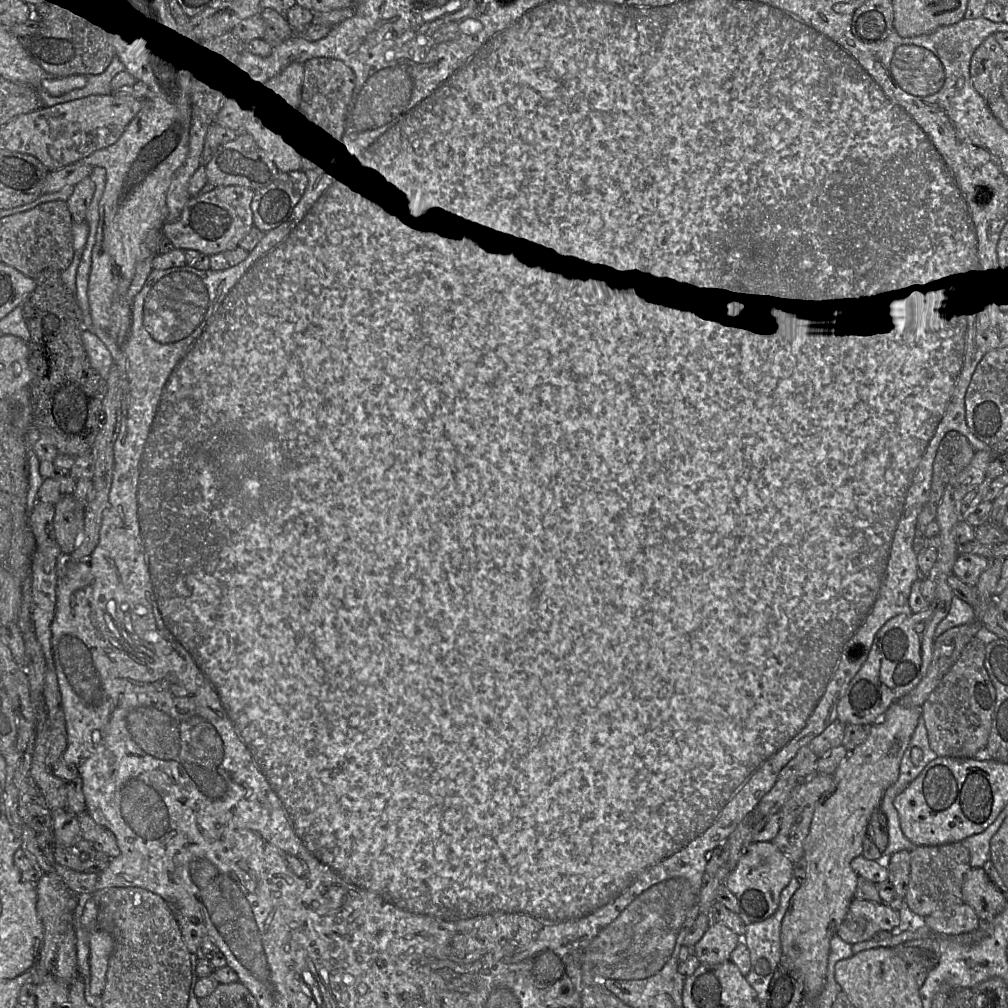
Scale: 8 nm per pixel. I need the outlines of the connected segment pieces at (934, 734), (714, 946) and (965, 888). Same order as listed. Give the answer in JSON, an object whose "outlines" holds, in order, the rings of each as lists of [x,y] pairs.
{"outlines":[[[[974,636],[922,705],[929,745],[938,757],[971,758],[987,746],[996,691],[985,668],[985,647]]],[[[712,922],[694,946],[694,955],[702,964],[719,964],[730,960],[732,951],[741,940],[721,922]]],[[[970,868],[962,884],[963,902],[975,911],[981,923],[995,918],[1007,899],[990,881],[982,868]]]]}

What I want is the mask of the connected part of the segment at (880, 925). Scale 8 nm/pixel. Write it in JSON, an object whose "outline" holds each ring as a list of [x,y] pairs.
{"outline":[[[853,898],[837,935],[854,944],[870,940],[879,931],[892,931],[900,925],[900,914],[889,903]]]}

